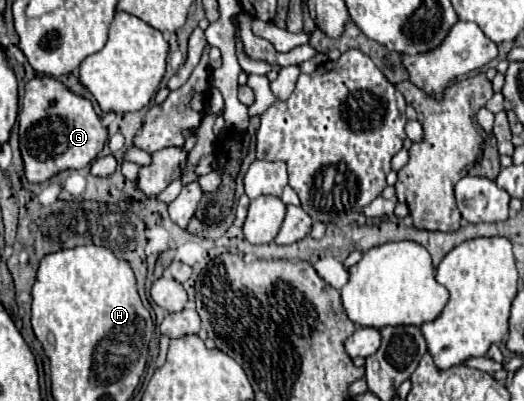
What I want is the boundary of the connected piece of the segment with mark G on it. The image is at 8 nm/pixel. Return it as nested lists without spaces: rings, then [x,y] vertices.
[[[34,77],[26,83],[20,111],[20,151],[26,165],[26,177],[42,183],[64,169],[82,169],[102,151],[108,129],[100,123],[90,99],[72,93],[54,77]]]

